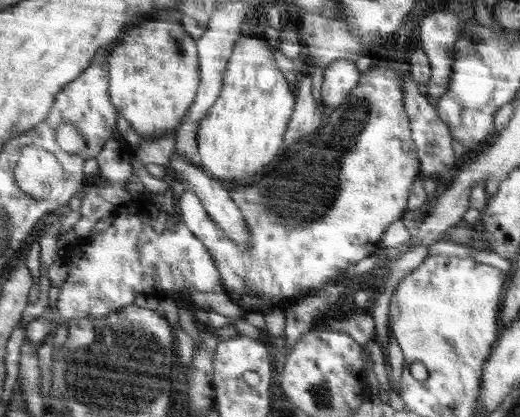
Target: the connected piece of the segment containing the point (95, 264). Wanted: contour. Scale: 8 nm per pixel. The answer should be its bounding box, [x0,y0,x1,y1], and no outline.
[26,197,227,349]

